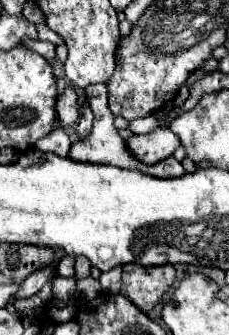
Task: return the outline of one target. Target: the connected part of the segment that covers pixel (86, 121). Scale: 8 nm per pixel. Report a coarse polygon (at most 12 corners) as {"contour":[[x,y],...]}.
{"contour":[[82,104],[82,118],[78,120],[76,132],[84,140],[92,130],[90,106]]}

